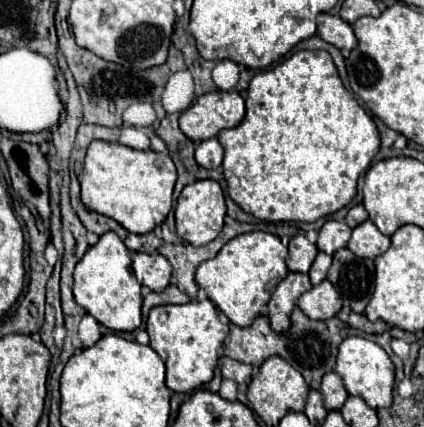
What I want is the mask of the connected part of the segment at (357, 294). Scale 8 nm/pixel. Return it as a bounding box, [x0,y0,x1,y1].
[327,249,373,313]

